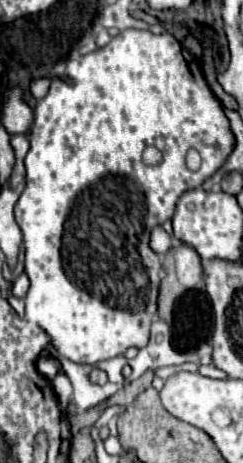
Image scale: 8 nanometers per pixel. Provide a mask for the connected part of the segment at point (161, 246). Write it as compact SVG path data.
M154 226L152 228L152 234L150 234L150 248L156 252L156 254L166 254L170 250L172 242L170 242L170 236L164 232L162 226Z

